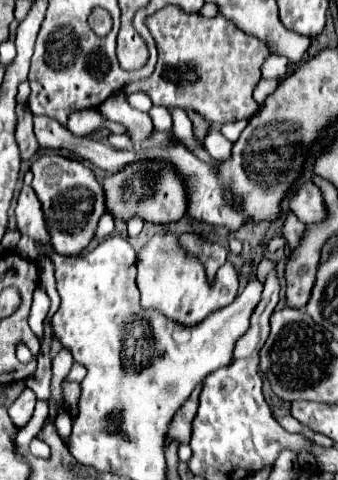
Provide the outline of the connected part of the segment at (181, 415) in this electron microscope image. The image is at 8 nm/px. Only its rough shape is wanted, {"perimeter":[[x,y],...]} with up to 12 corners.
{"perimeter":[[199,384],[177,410],[169,440],[189,444],[191,422],[199,404]]}

